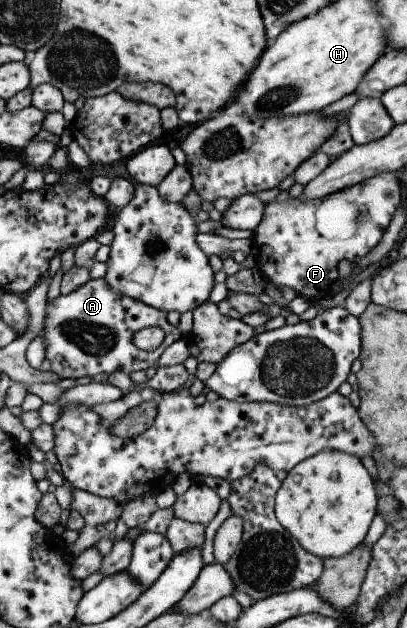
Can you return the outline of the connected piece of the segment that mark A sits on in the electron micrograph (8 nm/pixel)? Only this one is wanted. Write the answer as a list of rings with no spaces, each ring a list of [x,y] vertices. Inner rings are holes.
[[[103,278],[89,279],[82,286],[70,292],[67,295],[59,295],[48,306],[45,306],[45,317],[43,318],[43,330],[38,332],[44,337],[45,358],[50,362],[50,370],[55,372],[65,383],[70,379],[85,378],[87,381],[94,381],[103,378],[111,372],[124,372],[129,375],[130,372],[146,370],[146,368],[156,367],[160,354],[168,348],[176,339],[183,338],[183,335],[173,325],[166,321],[166,313],[156,310],[143,302],[122,296],[113,291]],[[148,327],[158,327],[163,330],[165,339],[162,344],[151,350],[144,352],[138,350],[133,343],[133,336],[136,331]]]

